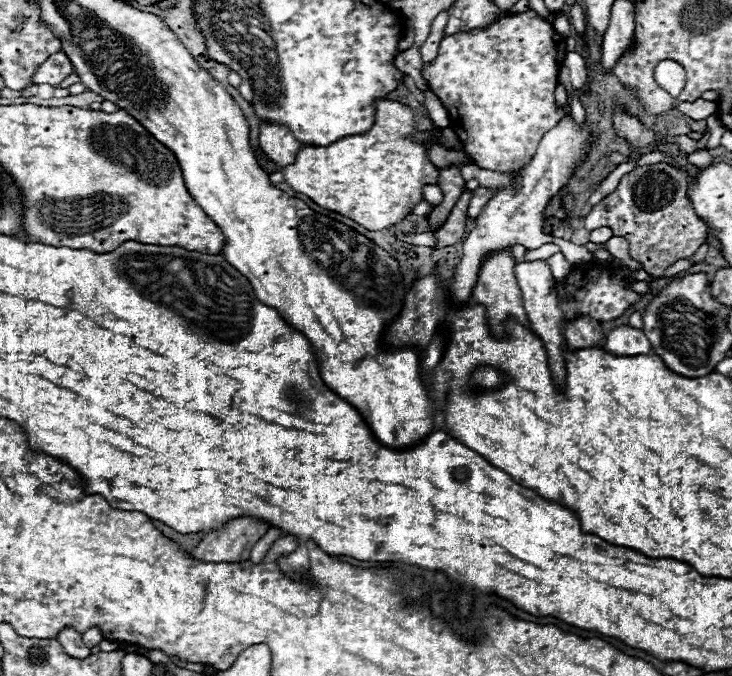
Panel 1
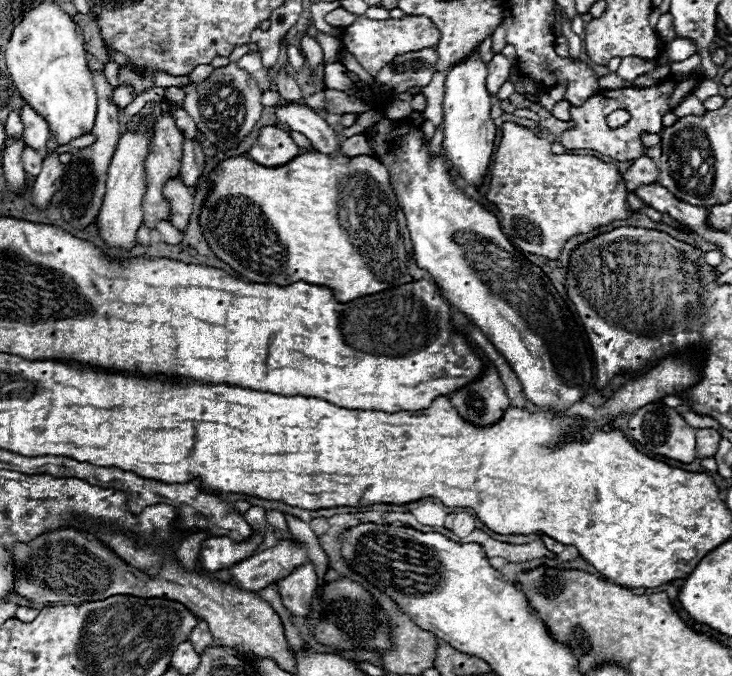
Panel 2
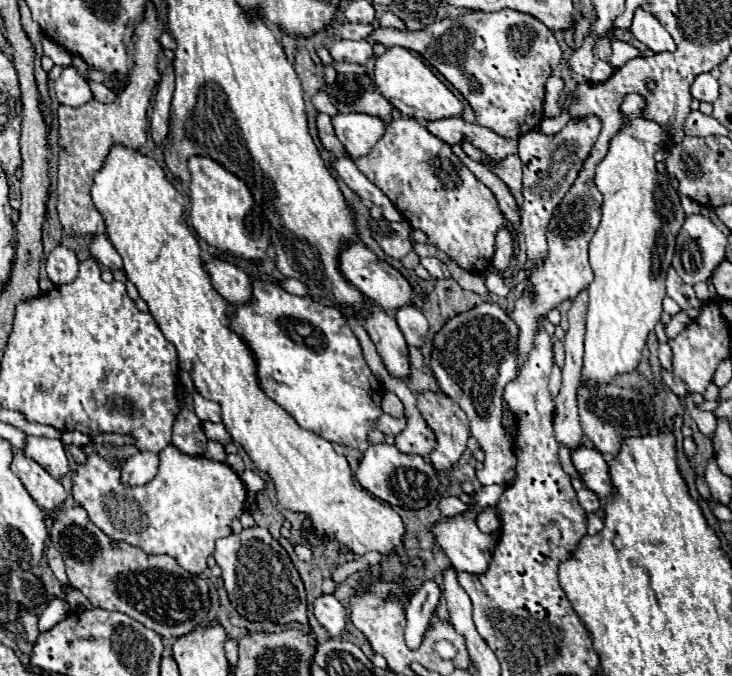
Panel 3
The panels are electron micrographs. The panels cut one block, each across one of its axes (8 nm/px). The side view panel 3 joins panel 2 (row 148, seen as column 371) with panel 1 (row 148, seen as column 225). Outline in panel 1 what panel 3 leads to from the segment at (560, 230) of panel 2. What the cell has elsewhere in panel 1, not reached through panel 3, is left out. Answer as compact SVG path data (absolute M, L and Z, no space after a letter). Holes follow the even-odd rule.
M376 100L374 108L376 108L376 116L368 132L340 138L332 142L330 146L304 144L300 152L296 154L294 164L284 166L282 174L284 174L286 184L294 192L308 196L320 208L342 214L368 230L384 230L408 216L410 208L422 200L422 186L436 184L438 170L428 160L426 146L410 140L412 132L416 130L414 130L414 114L408 106L400 102L392 102L392 100Z

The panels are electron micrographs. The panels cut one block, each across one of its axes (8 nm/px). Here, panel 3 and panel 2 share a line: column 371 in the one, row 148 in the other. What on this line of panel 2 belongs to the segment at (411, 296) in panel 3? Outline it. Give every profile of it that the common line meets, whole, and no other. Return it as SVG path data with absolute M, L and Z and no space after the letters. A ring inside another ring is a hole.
M278 126L260 128L254 146L248 150L248 158L262 166L282 166L298 154L300 148L290 138L290 132Z

